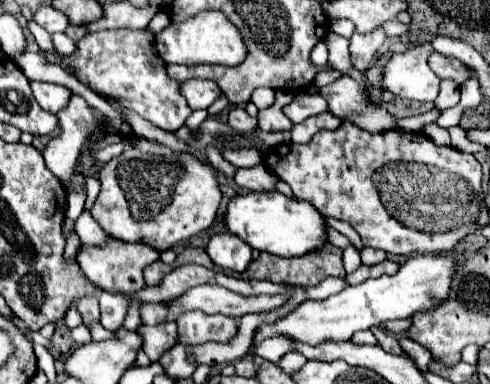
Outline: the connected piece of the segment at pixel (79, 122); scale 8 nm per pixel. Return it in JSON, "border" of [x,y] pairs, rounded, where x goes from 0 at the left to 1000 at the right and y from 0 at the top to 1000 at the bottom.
{"border":[[[163,247],[143,258],[143,273],[118,294],[118,346],[98,367],[86,404],[98,440],[139,487],[147,435],[176,378],[176,357],[200,336],[204,294],[176,273]]]}

